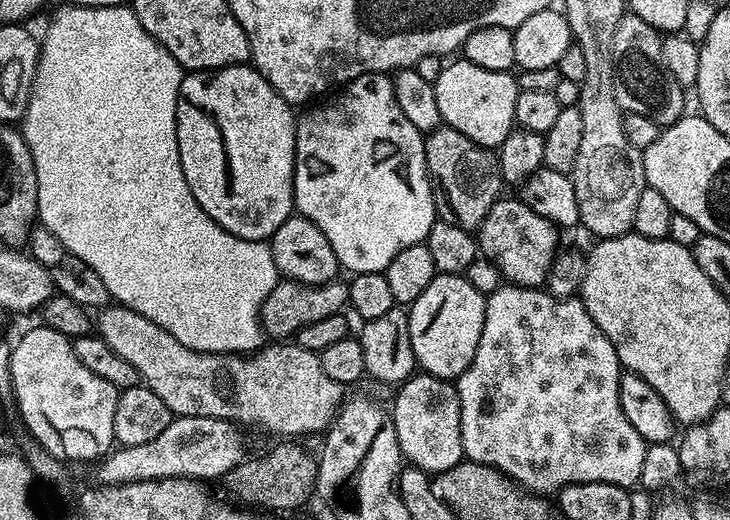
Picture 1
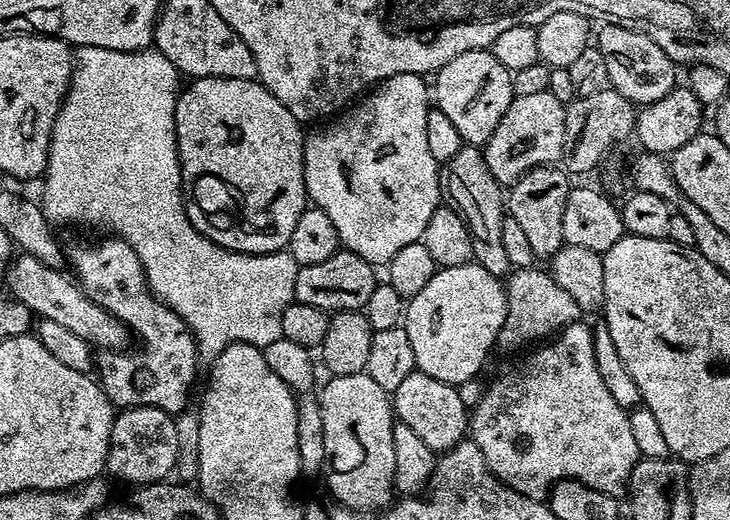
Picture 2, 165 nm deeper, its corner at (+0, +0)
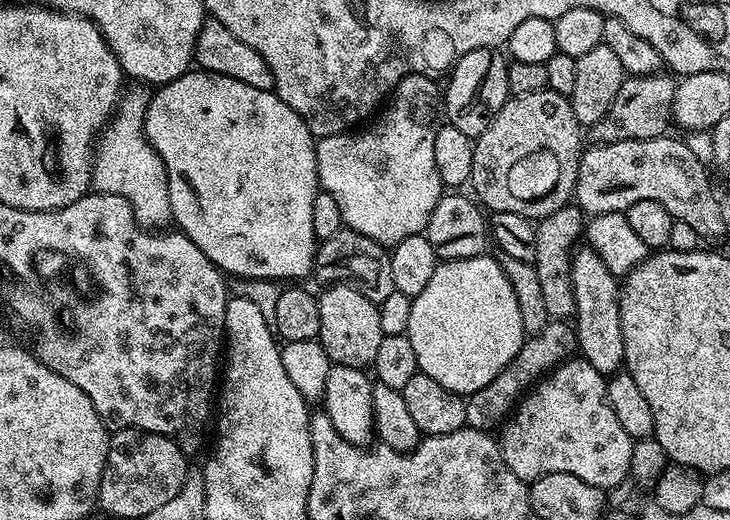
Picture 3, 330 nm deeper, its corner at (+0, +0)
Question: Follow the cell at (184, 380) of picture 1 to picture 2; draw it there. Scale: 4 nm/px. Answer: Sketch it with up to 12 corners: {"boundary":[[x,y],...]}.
{"boundary":[[33,256],[8,265],[11,295],[96,350],[130,330],[79,283]]}

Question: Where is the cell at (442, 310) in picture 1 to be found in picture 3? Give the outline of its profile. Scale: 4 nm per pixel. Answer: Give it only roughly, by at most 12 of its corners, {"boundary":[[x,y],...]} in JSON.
{"boundary":[[485,254],[437,263],[412,297],[417,369],[465,398],[526,339]]}

